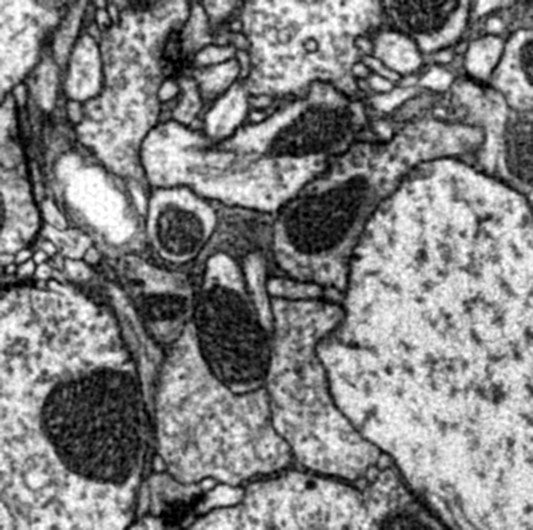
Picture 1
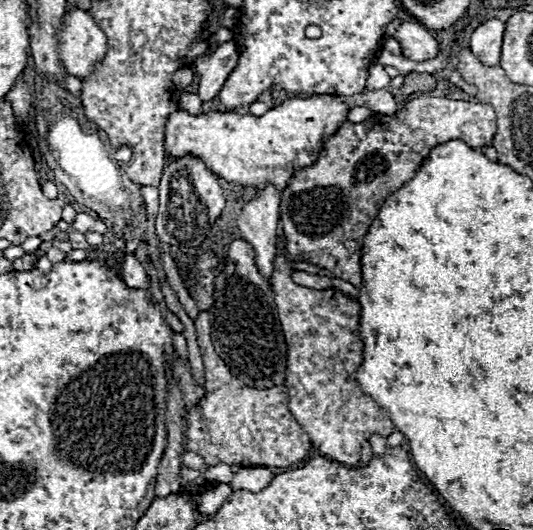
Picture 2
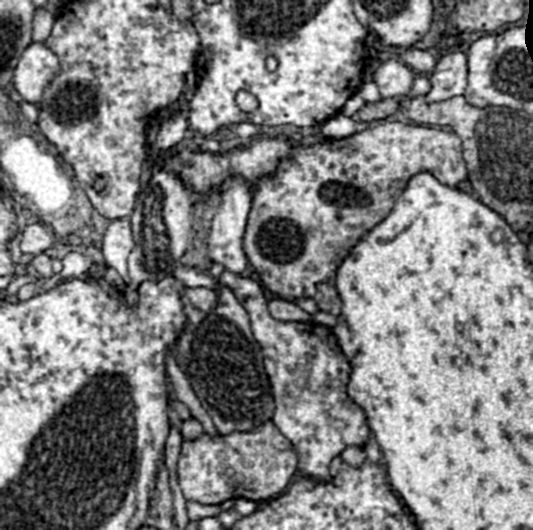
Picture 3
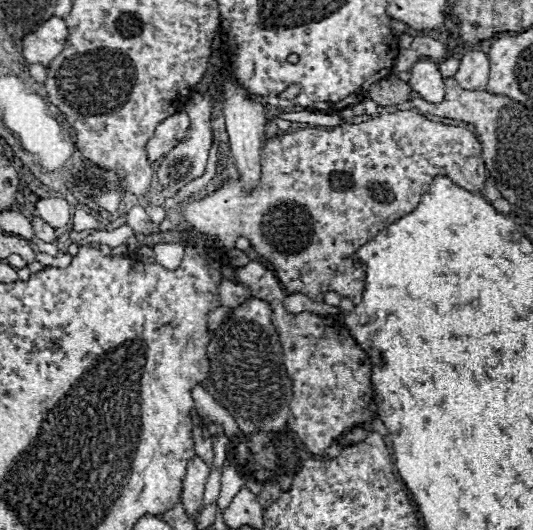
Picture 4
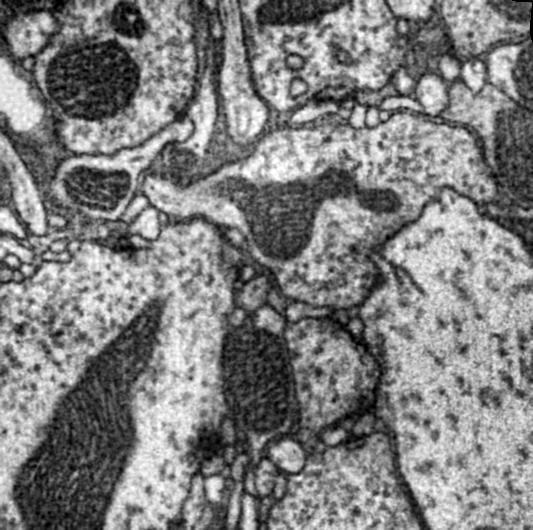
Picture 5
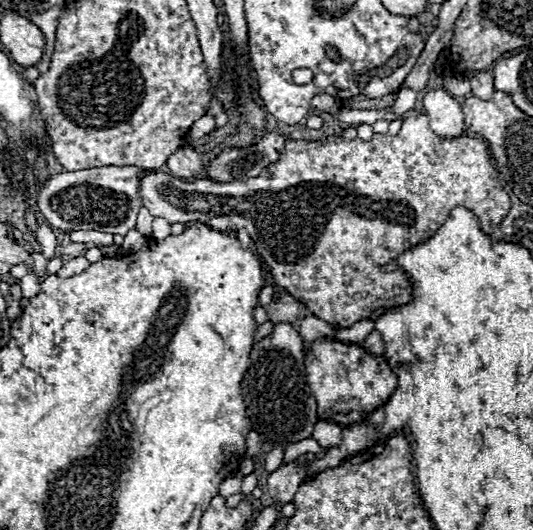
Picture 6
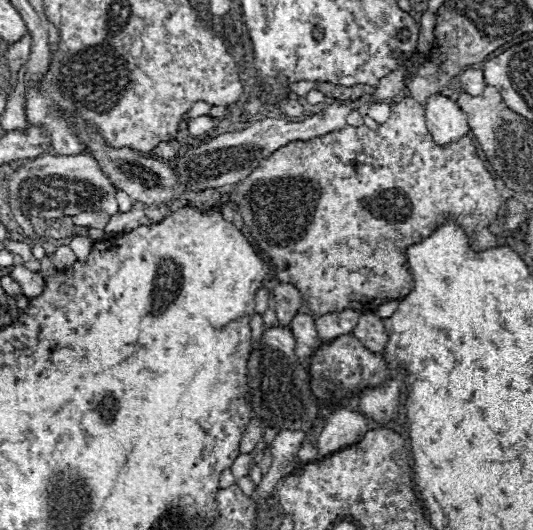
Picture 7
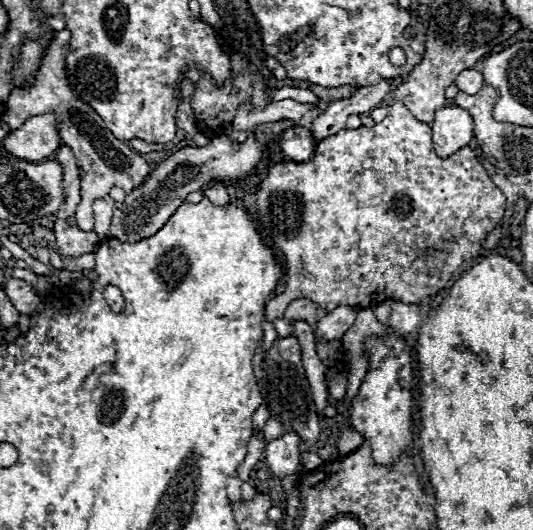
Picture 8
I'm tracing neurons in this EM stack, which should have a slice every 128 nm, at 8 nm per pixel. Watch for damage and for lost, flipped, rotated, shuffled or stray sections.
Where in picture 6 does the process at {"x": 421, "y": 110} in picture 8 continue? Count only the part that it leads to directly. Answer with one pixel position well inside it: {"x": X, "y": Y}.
{"x": 507, "y": 14}

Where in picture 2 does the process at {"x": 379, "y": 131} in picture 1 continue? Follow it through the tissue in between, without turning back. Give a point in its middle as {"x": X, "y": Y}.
{"x": 378, "y": 102}

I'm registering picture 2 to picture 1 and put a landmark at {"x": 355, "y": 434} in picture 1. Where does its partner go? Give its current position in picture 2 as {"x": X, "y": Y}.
{"x": 369, "y": 418}

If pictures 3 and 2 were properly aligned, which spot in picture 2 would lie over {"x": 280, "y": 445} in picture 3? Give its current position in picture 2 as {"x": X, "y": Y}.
{"x": 302, "y": 416}

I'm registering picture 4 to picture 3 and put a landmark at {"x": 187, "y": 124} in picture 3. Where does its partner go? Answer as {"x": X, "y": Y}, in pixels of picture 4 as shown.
{"x": 208, "y": 107}

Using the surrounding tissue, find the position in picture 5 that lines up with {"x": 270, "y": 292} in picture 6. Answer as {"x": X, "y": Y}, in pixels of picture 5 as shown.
{"x": 259, "y": 281}

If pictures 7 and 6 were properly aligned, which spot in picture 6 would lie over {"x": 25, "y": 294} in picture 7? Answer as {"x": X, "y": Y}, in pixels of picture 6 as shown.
{"x": 36, "y": 308}

